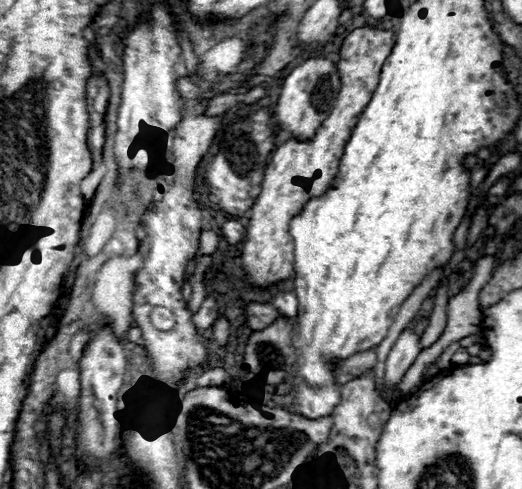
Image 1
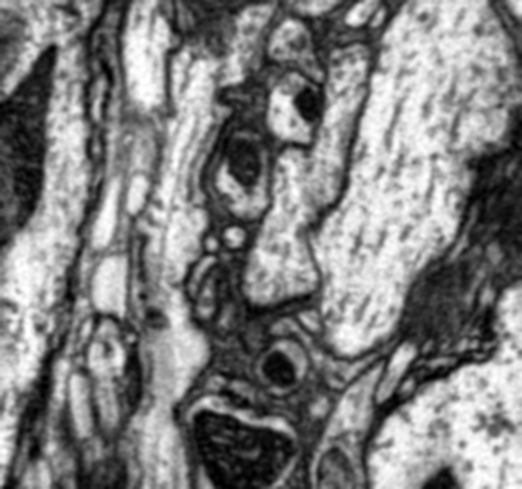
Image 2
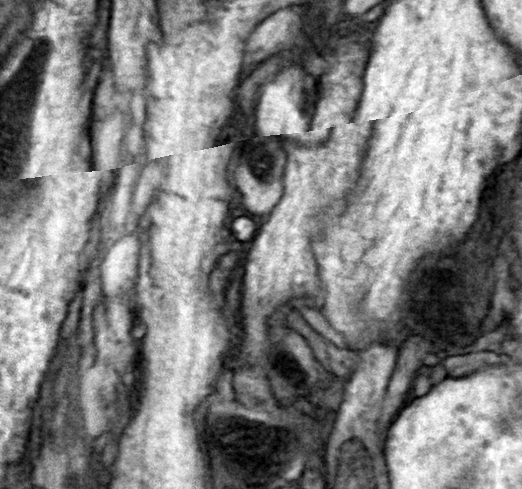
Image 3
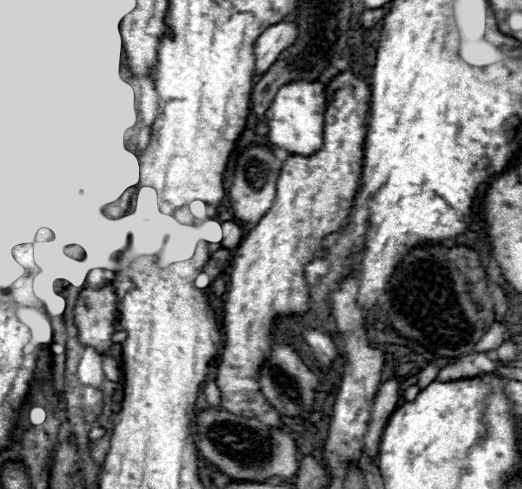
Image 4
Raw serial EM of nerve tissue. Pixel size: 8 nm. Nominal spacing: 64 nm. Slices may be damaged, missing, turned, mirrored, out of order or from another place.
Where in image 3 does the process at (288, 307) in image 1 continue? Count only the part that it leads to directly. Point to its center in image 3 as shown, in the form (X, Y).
(315, 319)

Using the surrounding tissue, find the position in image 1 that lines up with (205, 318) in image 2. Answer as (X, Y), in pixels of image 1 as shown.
(208, 315)

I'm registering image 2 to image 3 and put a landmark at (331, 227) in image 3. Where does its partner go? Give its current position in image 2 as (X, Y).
(330, 234)

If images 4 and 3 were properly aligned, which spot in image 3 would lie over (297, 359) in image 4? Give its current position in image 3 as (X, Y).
(310, 356)

